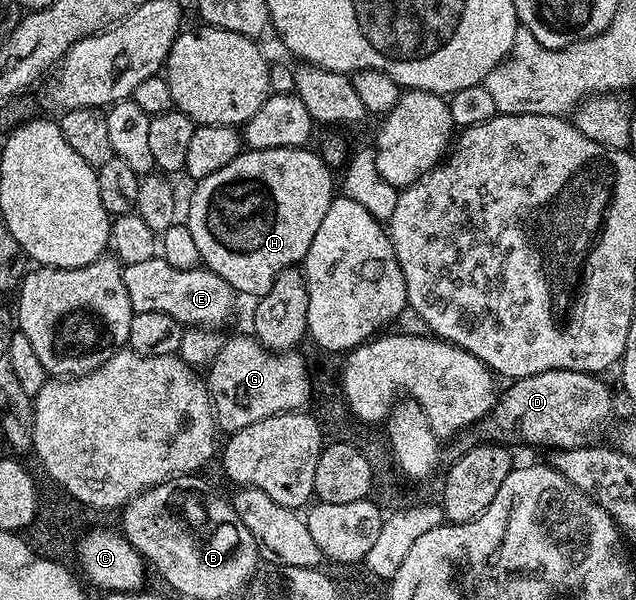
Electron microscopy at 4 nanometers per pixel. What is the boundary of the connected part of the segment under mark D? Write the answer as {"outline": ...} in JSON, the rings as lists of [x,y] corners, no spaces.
{"outline":[[[543,370],[543,374],[531,374],[530,376],[523,376],[512,381],[513,384],[509,389],[500,393],[499,399],[493,406],[492,412],[487,413],[483,419],[477,421],[476,431],[481,431],[486,441],[489,442],[509,442],[505,440],[513,440],[518,436],[521,440],[526,440],[529,444],[550,444],[550,449],[560,450],[562,448],[584,448],[586,446],[593,446],[598,443],[597,438],[609,423],[613,420],[613,392],[604,384],[600,375],[591,372],[580,372],[579,370]]]}

